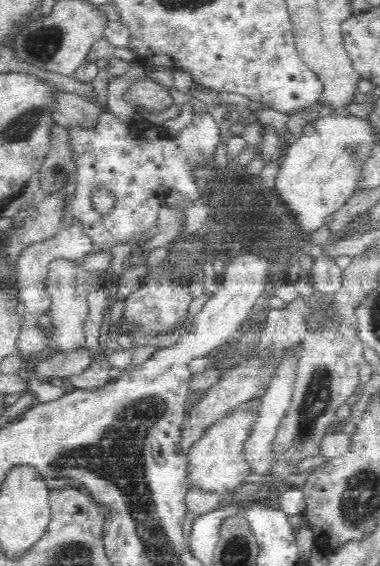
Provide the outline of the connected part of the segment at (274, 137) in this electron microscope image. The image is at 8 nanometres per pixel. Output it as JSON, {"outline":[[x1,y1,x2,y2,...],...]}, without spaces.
{"outline":[[266,124,261,131,260,142,252,148,252,154,254,158,260,158,264,164,279,166,286,158,288,148,296,139,287,126,278,129,274,125]]}

